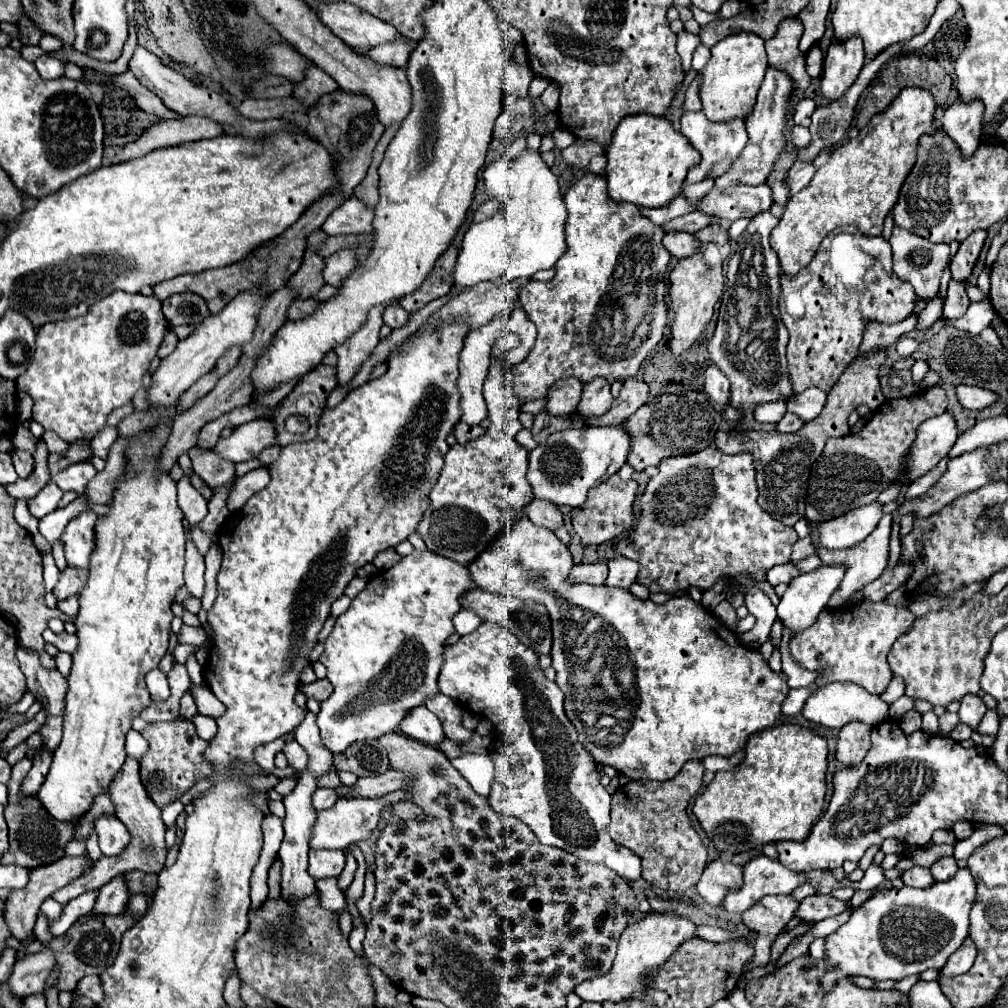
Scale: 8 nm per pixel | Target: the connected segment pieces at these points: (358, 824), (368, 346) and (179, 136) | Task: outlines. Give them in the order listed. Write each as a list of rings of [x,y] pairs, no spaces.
[[[400,789],[386,796],[372,799],[352,798],[352,800],[338,800],[332,808],[320,810],[320,816],[316,820],[316,832],[312,836],[312,848],[334,848],[334,850],[346,850],[352,842],[366,840],[370,832],[378,826],[380,812],[387,804],[404,801],[406,792]]]
[[[388,300],[384,304],[374,306],[368,312],[366,322],[362,324],[360,330],[356,330],[354,334],[350,334],[346,338],[346,342],[338,344],[334,348],[334,352],[338,354],[338,384],[346,384],[352,380],[352,376],[358,372],[358,366],[370,356],[370,352],[376,348],[376,344],[380,342],[378,332],[382,328],[382,314],[388,306],[392,304],[400,304],[400,300]]]
[[[184,116],[178,120],[162,120],[160,124],[150,126],[138,140],[126,144],[116,156],[110,158],[110,164],[142,158],[158,148],[180,146],[196,140],[216,138],[222,134],[224,134],[222,124],[206,116]]]

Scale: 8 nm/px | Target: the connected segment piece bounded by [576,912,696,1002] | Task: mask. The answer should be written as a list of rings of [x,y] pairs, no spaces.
[[[650,912],[646,918],[630,924],[622,932],[618,940],[618,954],[610,972],[592,980],[584,980],[584,984],[576,986],[576,994],[586,1002],[622,1002],[628,998],[642,998],[648,990],[648,984],[652,984],[656,972],[676,950],[676,946],[694,936],[696,924],[692,920],[682,918],[676,912]]]

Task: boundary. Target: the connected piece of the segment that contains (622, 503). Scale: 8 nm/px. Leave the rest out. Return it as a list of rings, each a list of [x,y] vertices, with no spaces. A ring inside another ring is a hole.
[[[612,474],[606,482],[592,488],[588,492],[586,504],[572,510],[572,526],[574,526],[574,532],[580,536],[582,546],[598,546],[630,532],[636,522],[636,516],[634,516],[636,494],[638,494],[638,482],[622,480],[618,474]]]

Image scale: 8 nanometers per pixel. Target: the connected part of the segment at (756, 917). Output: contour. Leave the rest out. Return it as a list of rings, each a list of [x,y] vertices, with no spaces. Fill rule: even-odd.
[[[764,896],[752,908],[742,912],[742,922],[750,931],[758,932],[755,954],[746,967],[744,975],[755,967],[765,967],[770,959],[771,946],[776,934],[794,918],[798,902],[792,896]]]

